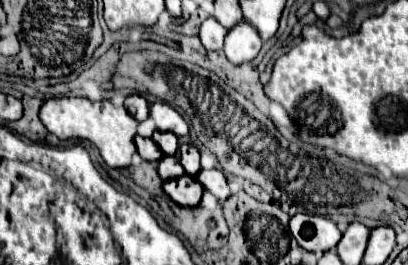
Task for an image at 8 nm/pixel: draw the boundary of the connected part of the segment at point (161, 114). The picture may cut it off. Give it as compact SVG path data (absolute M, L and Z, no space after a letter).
M154 102L150 108L150 116L154 118L160 132L172 132L178 138L190 134L190 126L186 124L186 120L166 102Z

